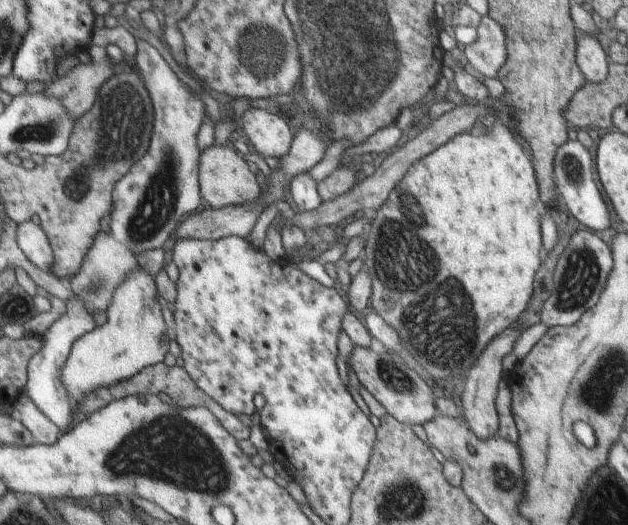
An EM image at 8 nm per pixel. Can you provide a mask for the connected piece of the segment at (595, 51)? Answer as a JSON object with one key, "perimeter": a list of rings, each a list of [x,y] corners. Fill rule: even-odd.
{"perimeter":[[[577,32],[577,39],[576,63],[579,69],[587,82],[600,82],[607,75],[609,59],[603,52],[595,32],[593,34]]]}

